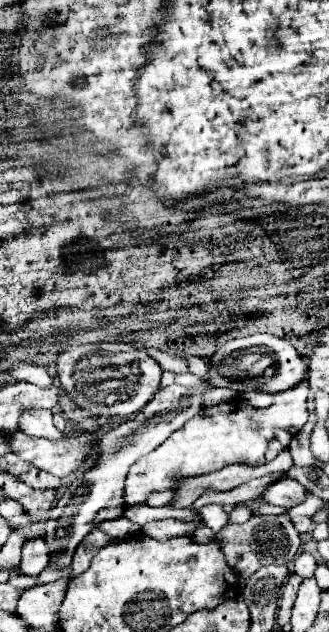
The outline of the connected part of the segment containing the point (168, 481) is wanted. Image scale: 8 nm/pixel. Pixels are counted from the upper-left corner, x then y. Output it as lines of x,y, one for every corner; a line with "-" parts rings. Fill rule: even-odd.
305,376
299,384
295,384
293,388
285,390
285,392
279,392
277,394
277,402
269,408
253,408
245,402
223,402
223,404
217,404
217,406
207,406
203,408
197,416
193,416
191,420
185,422
183,428
175,430
157,450
153,450
151,454
143,456
139,462
135,462
129,470
129,476
127,476
127,482
125,482
125,496
127,496
127,502
129,506
135,506
135,504
143,504
147,500
147,496
151,492
157,492
157,490
171,490
175,488
177,480
181,478
189,478
189,476
203,476
203,474
209,474
209,472
215,472
215,470
221,470
223,466
227,464
235,464
235,462
241,462
243,458
249,460
249,464
257,466
257,464
265,464
265,450
267,450
267,444
271,442
271,438
275,436
275,430
277,428
301,428
305,422
307,422
307,416
309,416
309,410
307,410
307,398
309,398
309,376

